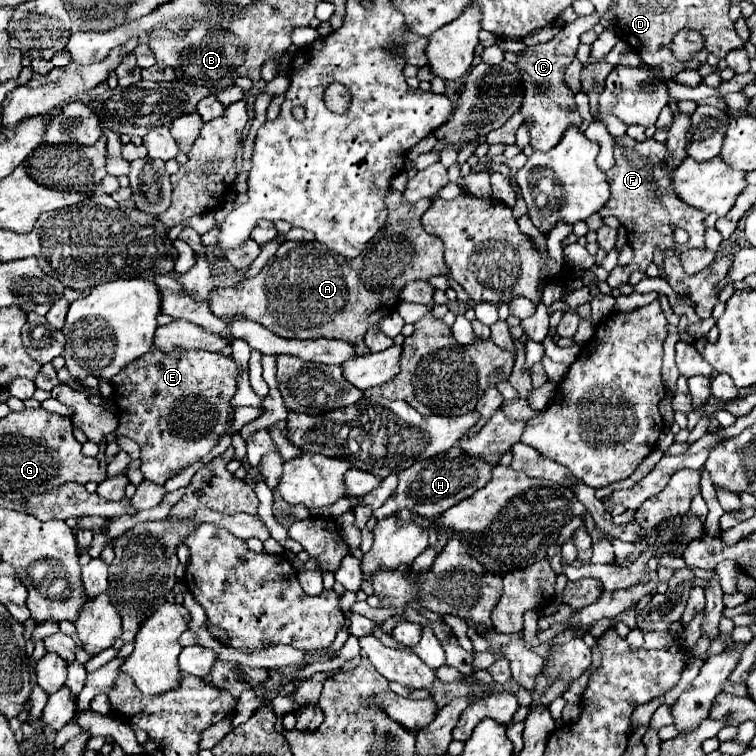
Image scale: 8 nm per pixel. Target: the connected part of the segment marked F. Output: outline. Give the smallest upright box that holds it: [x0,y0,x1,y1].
[598,134,706,288]

